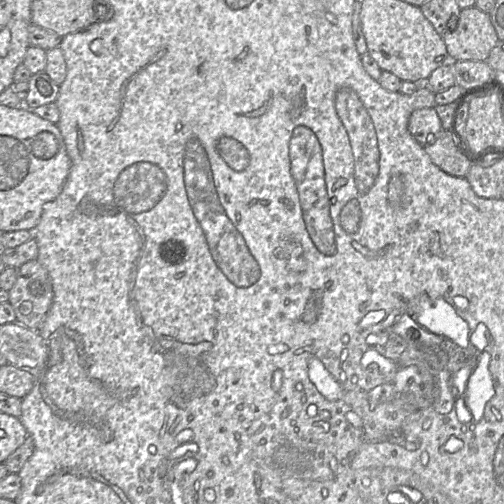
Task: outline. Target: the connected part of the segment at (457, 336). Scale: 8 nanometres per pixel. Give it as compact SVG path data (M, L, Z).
M420 296L413 300L409 315L424 329L445 337L462 349L469 343L469 326L443 298Z

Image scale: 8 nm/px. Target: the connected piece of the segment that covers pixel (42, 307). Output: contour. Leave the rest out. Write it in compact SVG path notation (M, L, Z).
M30 260L18 269L13 287L8 291L16 322L38 331L52 306L54 292L47 270L38 262Z

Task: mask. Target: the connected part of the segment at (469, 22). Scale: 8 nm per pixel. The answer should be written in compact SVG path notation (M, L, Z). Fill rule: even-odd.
M476 6L461 9L456 28L442 36L451 61L487 61L499 38L489 13Z

